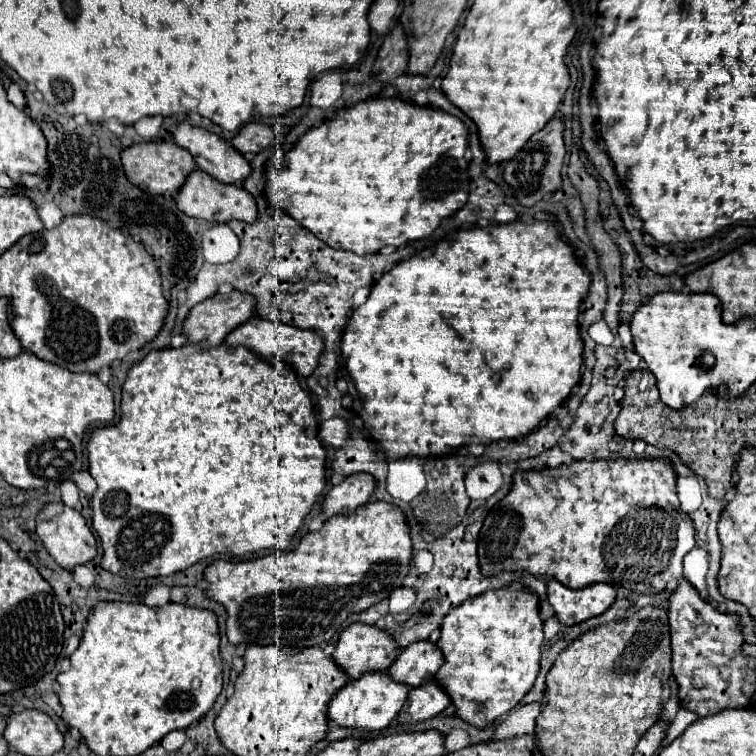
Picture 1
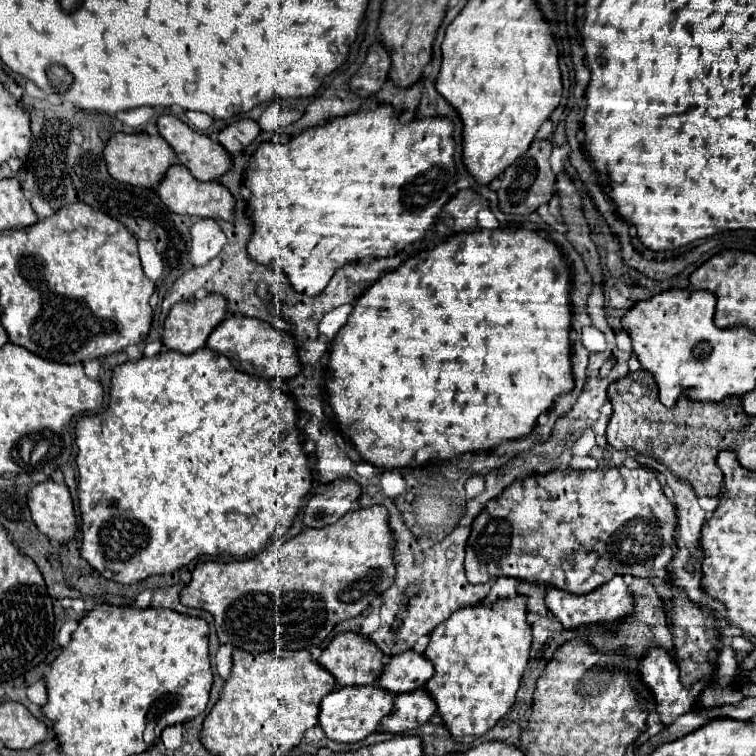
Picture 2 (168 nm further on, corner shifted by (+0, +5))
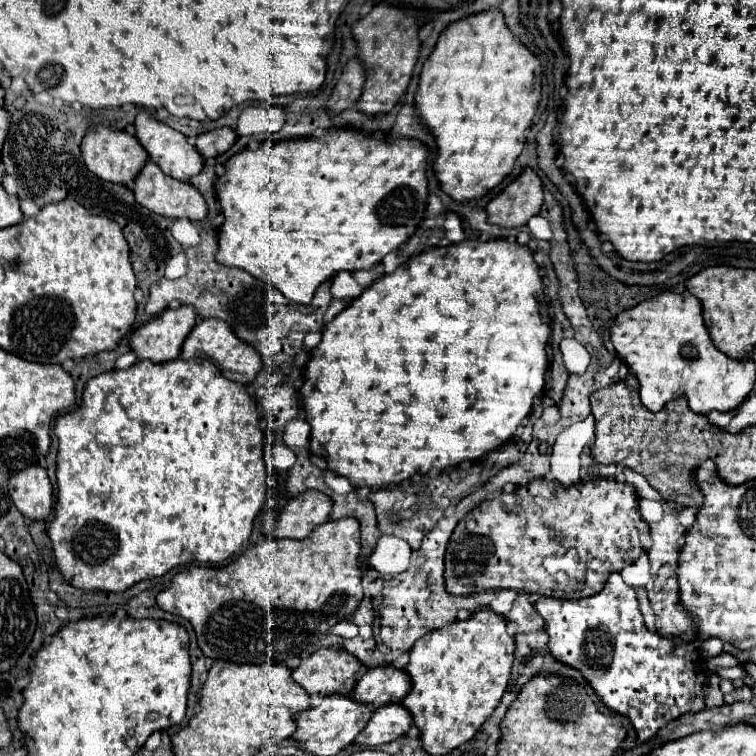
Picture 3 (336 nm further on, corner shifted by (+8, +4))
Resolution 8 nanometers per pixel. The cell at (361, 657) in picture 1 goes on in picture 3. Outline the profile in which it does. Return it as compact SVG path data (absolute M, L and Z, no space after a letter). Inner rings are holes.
M322 647L308 659L302 659L292 671L292 677L310 695L350 695L360 669L362 663L356 657L350 657L350 653L344 653L344 649L336 651L332 647Z

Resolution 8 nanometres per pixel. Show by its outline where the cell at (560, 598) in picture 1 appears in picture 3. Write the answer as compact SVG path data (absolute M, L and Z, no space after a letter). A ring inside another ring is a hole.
M612 573L602 593L582 601L540 597L536 611L546 621L550 653L584 673L604 705L628 715L638 733L638 743L652 739L668 721L684 713L704 709L704 685L708 681L706 661L694 643L662 639L646 629L638 599L620 573Z

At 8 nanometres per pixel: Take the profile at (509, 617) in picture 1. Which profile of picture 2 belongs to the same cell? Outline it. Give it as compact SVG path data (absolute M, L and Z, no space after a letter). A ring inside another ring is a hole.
M516 596L512 600L496 600L492 604L476 604L470 608L462 608L444 620L432 634L430 644L424 650L424 656L434 666L434 676L424 684L424 690L436 702L438 714L442 716L444 726L452 734L454 742L472 742L488 732L514 704L516 690L520 686L522 674L530 656L532 632L526 624L526 596Z

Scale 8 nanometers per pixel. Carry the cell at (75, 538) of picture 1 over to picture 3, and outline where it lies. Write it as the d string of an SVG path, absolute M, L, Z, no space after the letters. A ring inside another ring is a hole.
M40 465L14 473L10 477L8 491L18 511L30 521L44 521L54 509L54 487L46 475L46 469Z

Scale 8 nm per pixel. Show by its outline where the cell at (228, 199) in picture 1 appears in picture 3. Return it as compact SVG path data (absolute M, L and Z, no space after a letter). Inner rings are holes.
M148 161L144 165L144 169L142 169L142 173L136 177L134 195L136 195L136 201L142 207L150 209L152 213L164 215L164 217L172 217L172 219L186 217L190 221L202 221L208 215L206 201L204 201L204 197L200 195L200 191L192 183L174 181L172 177L166 177L166 173L162 173L162 169L158 169L158 165L154 165L152 161Z

